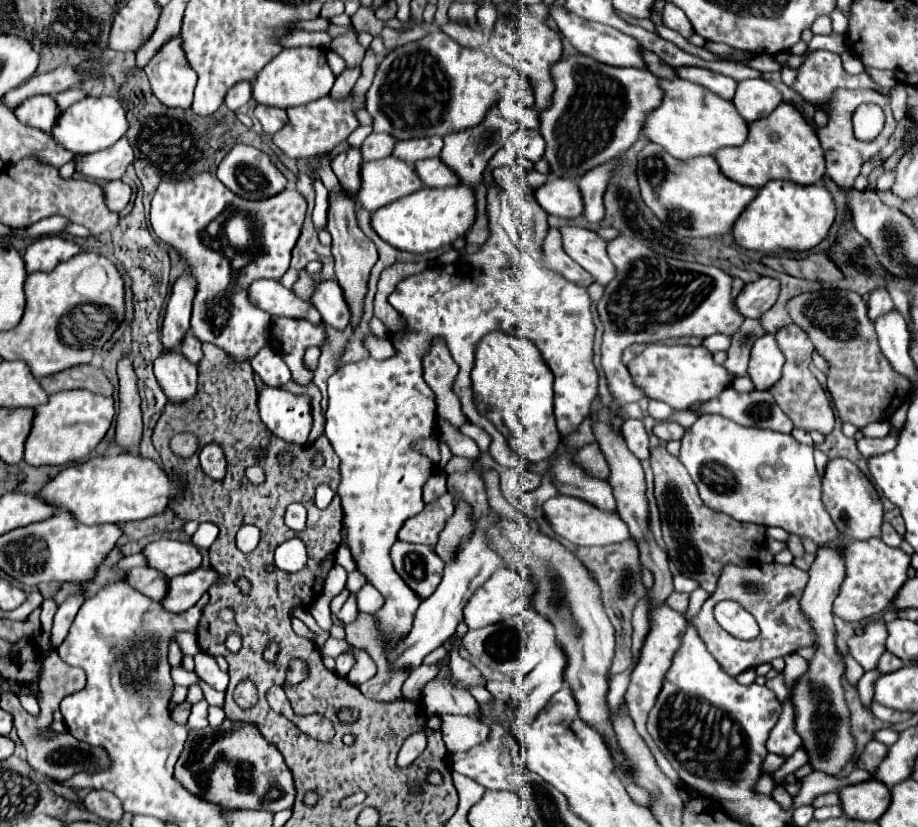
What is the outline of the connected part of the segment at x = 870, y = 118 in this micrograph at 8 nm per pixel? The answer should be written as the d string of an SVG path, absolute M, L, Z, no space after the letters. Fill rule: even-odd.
M859 106L853 112L853 128L859 140L873 140L883 128L885 116L879 106Z

